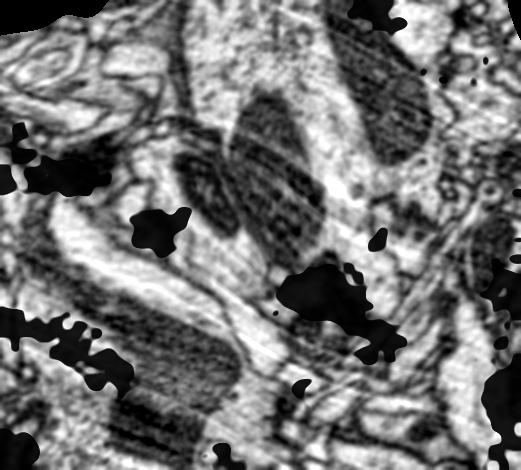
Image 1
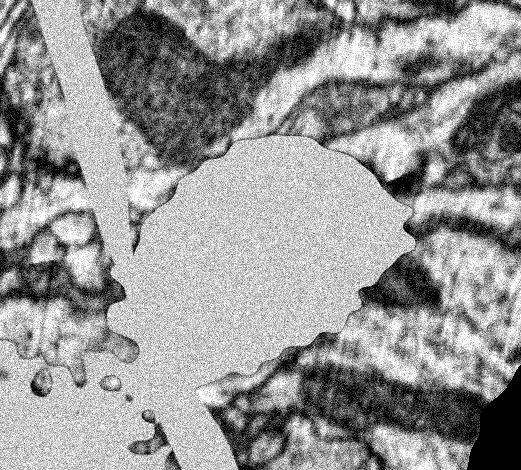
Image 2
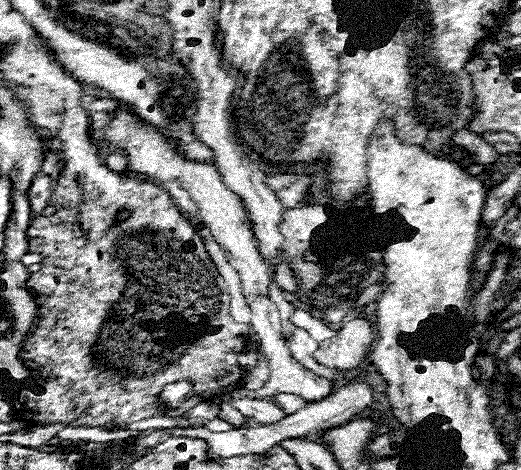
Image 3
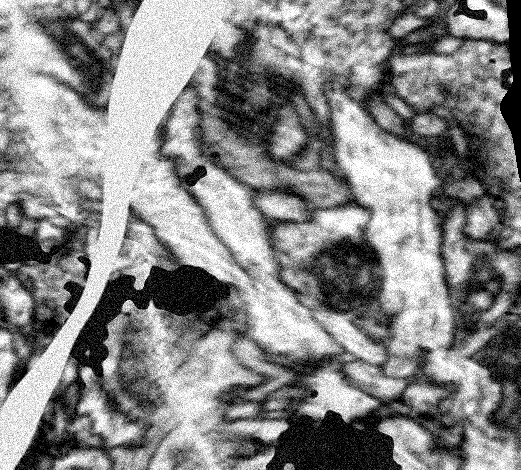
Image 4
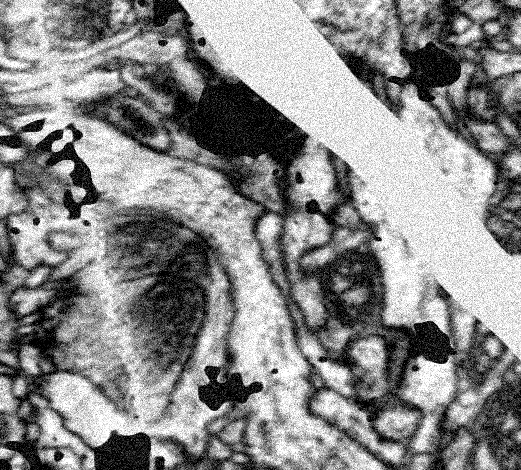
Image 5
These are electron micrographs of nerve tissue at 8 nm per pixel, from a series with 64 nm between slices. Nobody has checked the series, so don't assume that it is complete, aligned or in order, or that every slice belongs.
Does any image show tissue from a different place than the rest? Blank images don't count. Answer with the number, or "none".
none

